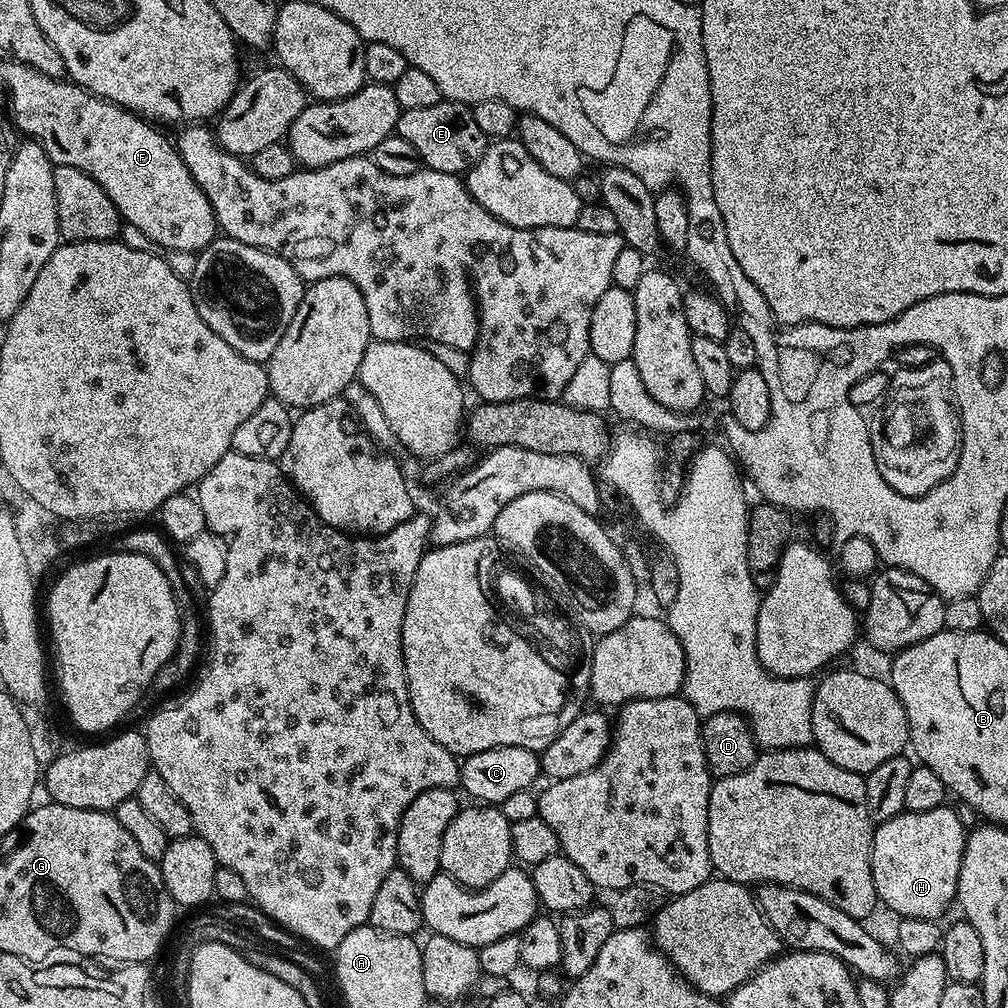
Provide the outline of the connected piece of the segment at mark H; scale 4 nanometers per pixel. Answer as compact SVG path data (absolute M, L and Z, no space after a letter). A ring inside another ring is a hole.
M945 806L943 808L935 808L934 810L924 810L922 812L899 812L894 818L890 818L886 822L875 825L874 831L872 833L872 877L874 878L874 890L876 891L876 898L879 903L890 906L890 910L894 910L902 918L930 918L934 921L939 921L941 919L940 915L947 910L948 907L953 907L956 898L956 887L958 886L958 874L960 873L960 867L962 866L962 858L964 857L964 841L966 839L966 827L964 828L965 821L962 817L957 814L955 807Z

